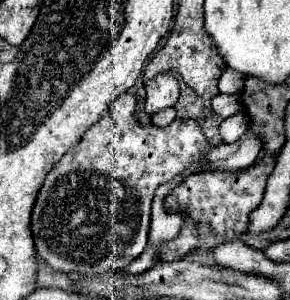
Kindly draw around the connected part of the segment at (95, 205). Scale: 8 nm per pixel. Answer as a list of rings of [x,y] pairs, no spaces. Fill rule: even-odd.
[[[132,92],[120,94],[110,104],[108,116],[104,116],[98,124],[94,124],[84,138],[64,154],[60,162],[54,164],[50,174],[44,180],[44,186],[36,198],[32,212],[32,236],[36,242],[38,254],[60,272],[78,272],[82,276],[96,276],[108,270],[126,268],[132,260],[136,260],[148,242],[150,230],[150,202],[154,198],[154,190],[178,176],[192,162],[208,156],[212,172],[236,172],[240,168],[248,168],[256,162],[262,146],[260,138],[248,130],[244,138],[238,138],[232,144],[210,146],[194,120],[174,120],[166,128],[158,126],[140,126],[134,116],[136,96]]]

